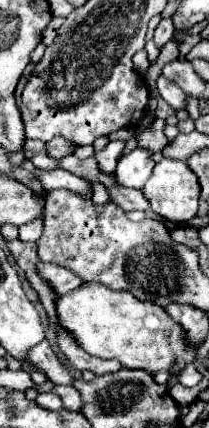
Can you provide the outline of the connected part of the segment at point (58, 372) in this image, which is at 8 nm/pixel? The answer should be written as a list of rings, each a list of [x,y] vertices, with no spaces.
[[[40,341],[38,345],[34,345],[30,351],[28,351],[28,361],[32,365],[36,365],[38,369],[42,369],[56,385],[72,385],[72,377],[70,373],[60,365],[56,353],[52,351],[52,347],[48,345],[48,341]]]

